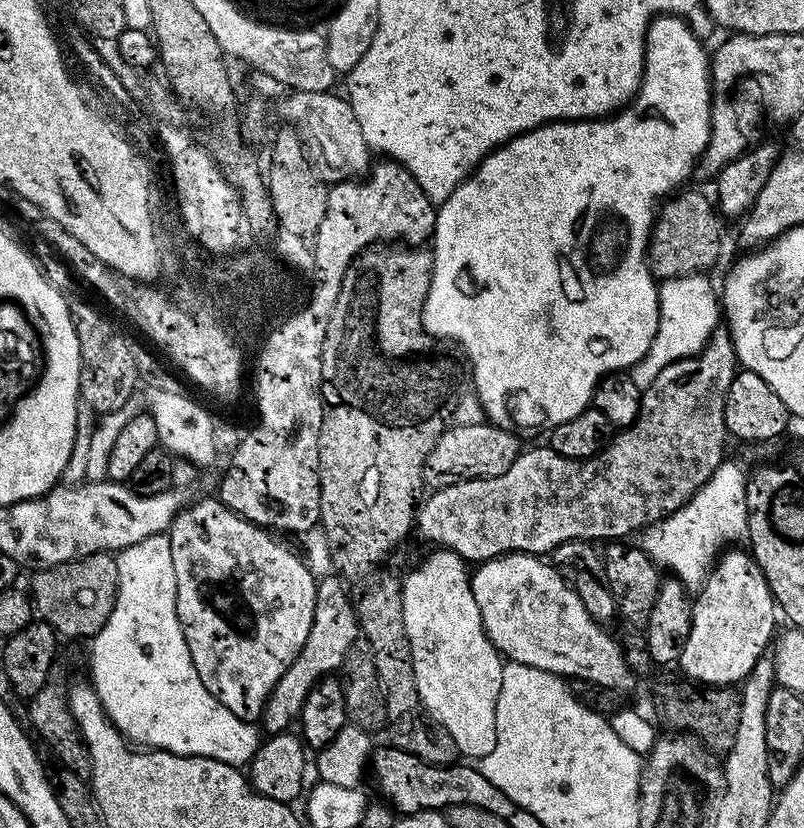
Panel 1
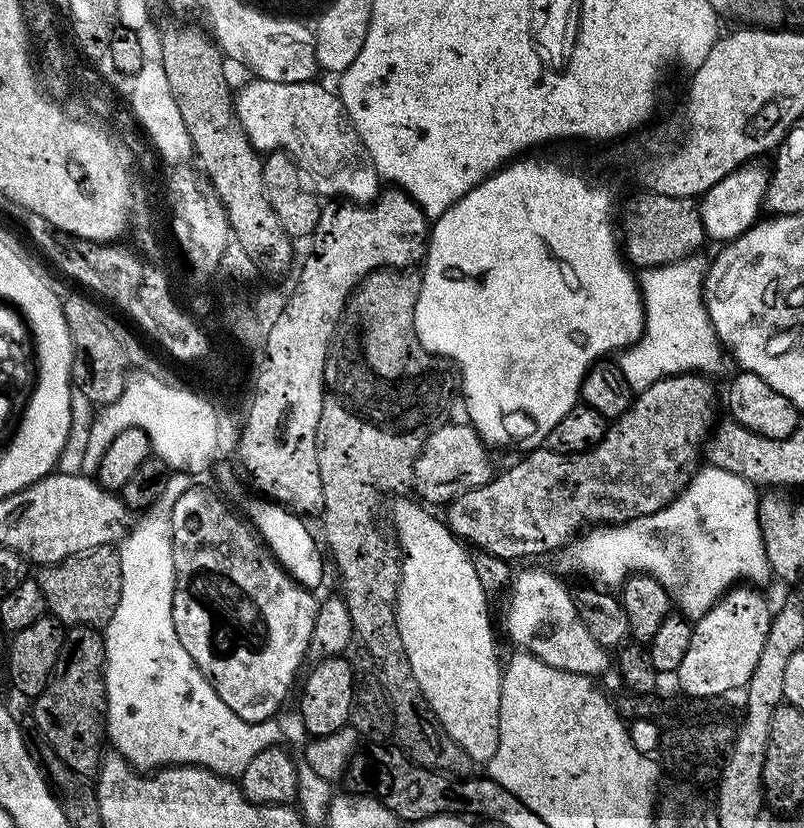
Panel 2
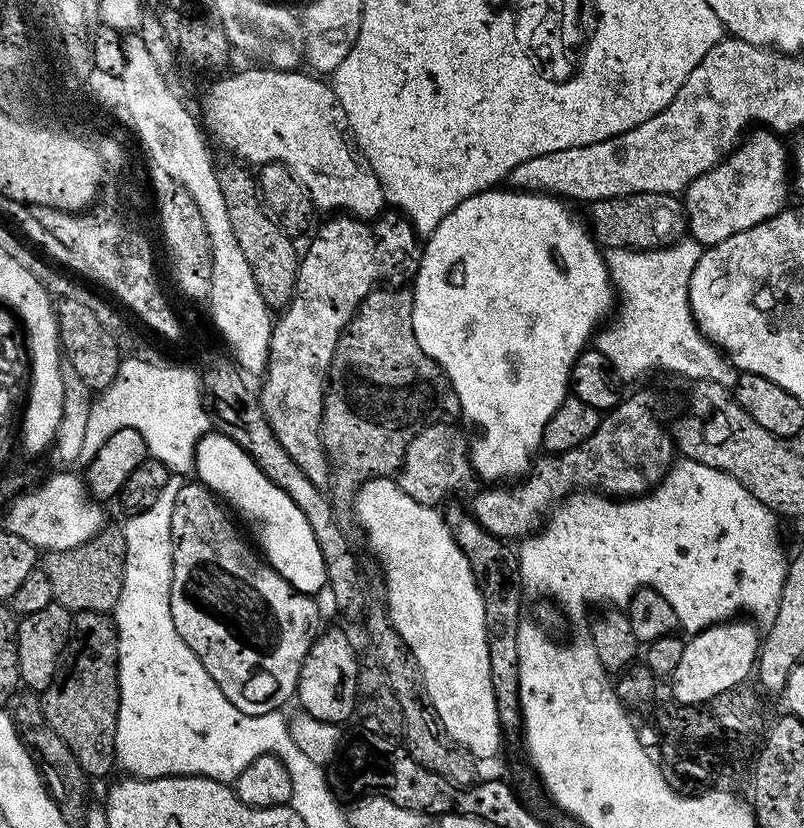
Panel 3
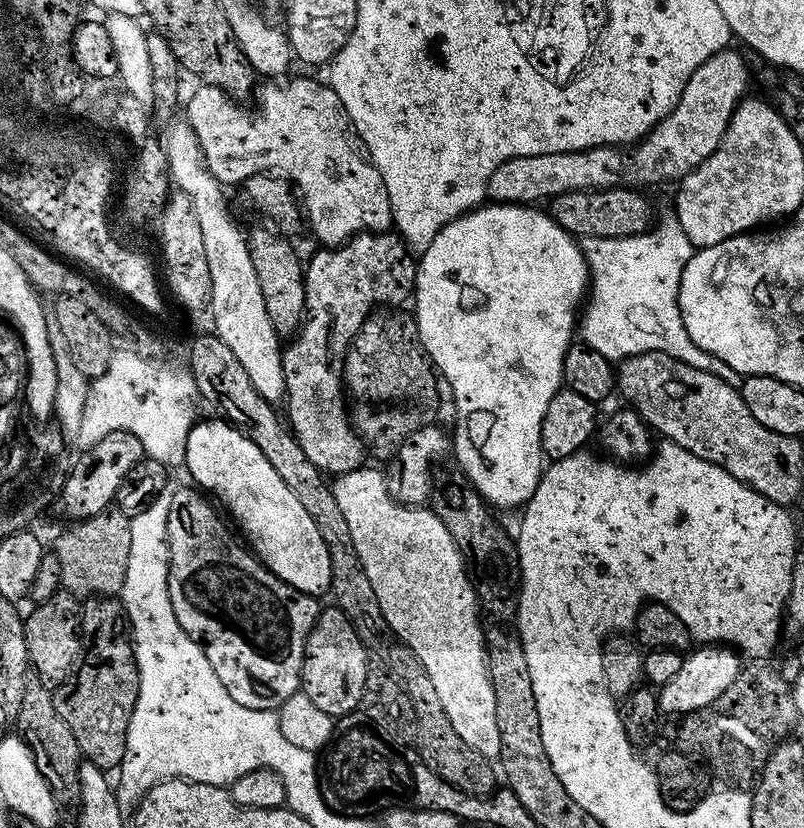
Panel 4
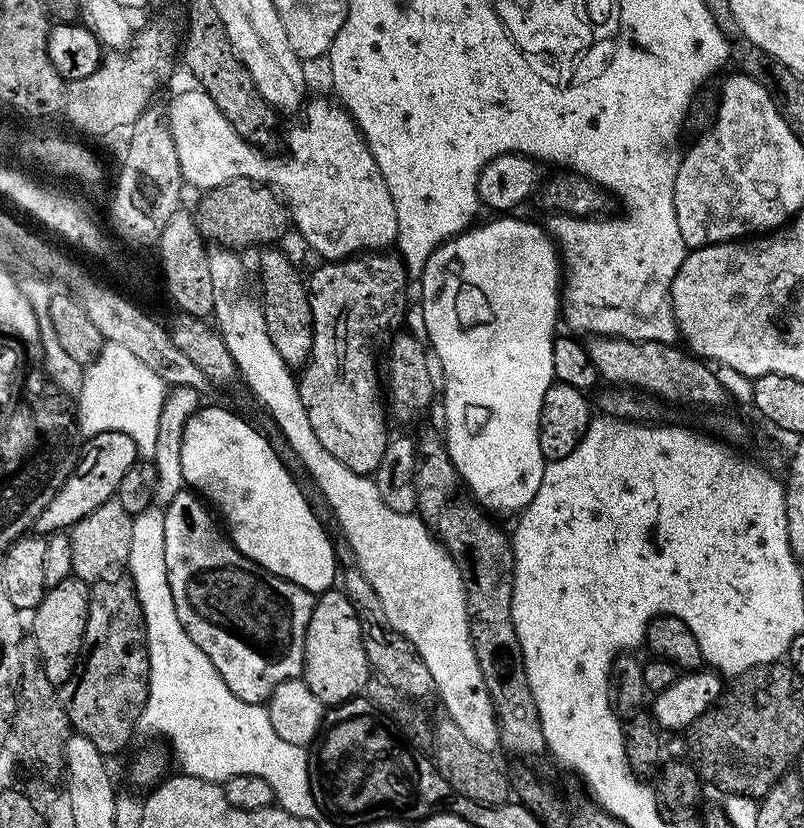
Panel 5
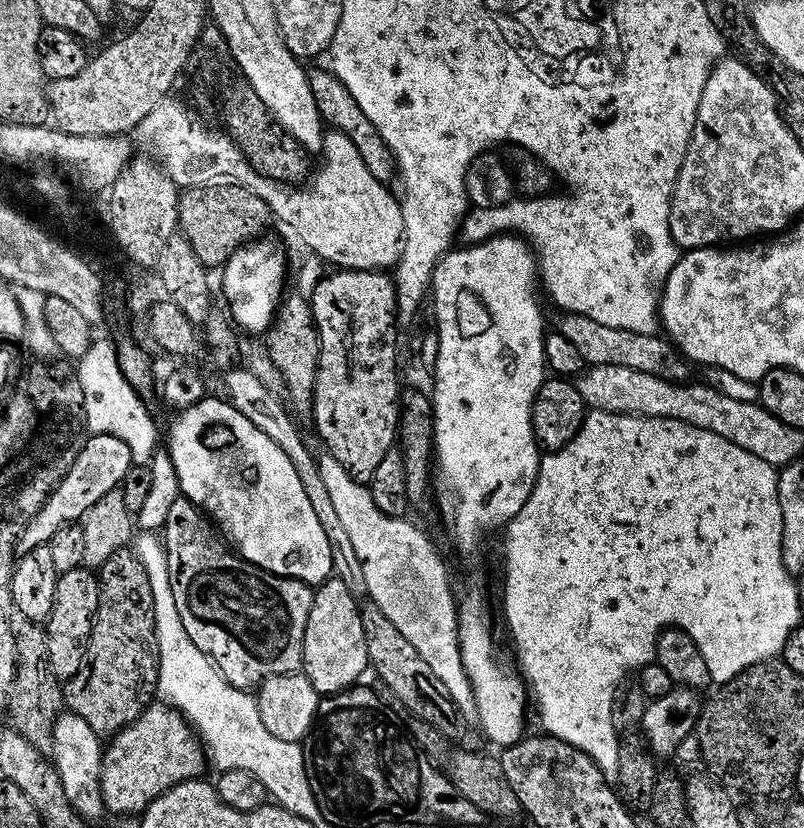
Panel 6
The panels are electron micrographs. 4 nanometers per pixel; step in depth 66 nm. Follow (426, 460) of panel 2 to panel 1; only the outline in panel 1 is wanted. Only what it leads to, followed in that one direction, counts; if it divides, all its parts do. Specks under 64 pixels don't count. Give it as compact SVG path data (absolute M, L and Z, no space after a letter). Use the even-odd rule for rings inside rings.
M481 422L476 425L456 425L444 429L443 434L434 442L426 461L426 476L433 480L436 488L457 484L459 480L489 480L492 476L510 470L514 458L520 455L522 445L516 441L517 433L507 427Z

